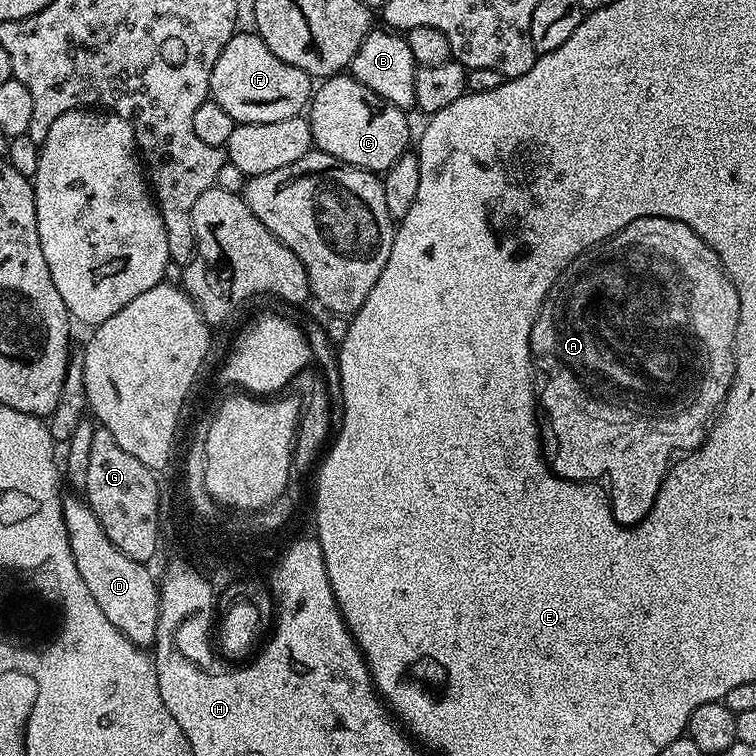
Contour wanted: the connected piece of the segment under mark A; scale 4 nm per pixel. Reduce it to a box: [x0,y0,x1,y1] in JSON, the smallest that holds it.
[532,216,740,526]

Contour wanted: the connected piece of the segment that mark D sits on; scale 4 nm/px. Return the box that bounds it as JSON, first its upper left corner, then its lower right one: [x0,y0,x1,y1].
[62,494,160,646]

